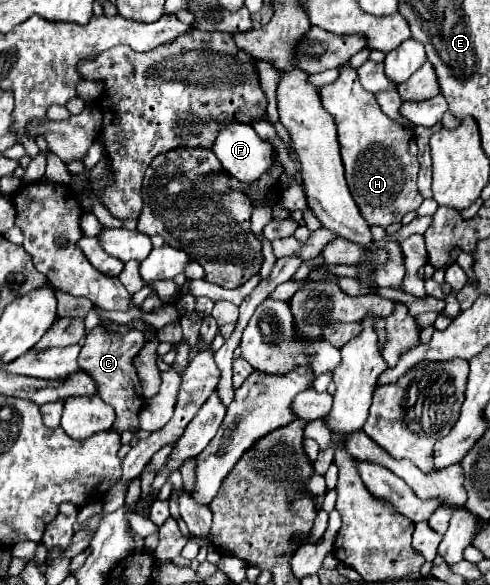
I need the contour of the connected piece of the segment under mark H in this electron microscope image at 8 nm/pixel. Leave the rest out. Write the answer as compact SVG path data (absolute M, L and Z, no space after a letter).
M343 66L339 78L333 84L321 86L319 94L323 108L335 118L345 178L363 218L369 226L377 224L383 228L401 222L407 212L417 210L423 202L423 196L417 192L419 160L413 130L381 112L375 96L359 84L357 70L351 66Z

